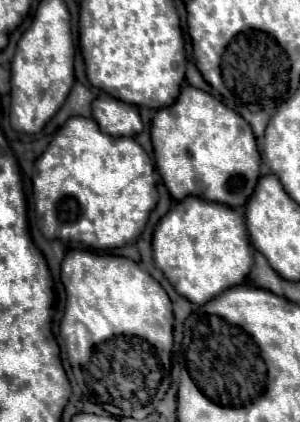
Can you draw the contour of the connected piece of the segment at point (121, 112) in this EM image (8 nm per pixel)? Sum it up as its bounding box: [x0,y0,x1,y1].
[93,95,143,137]

